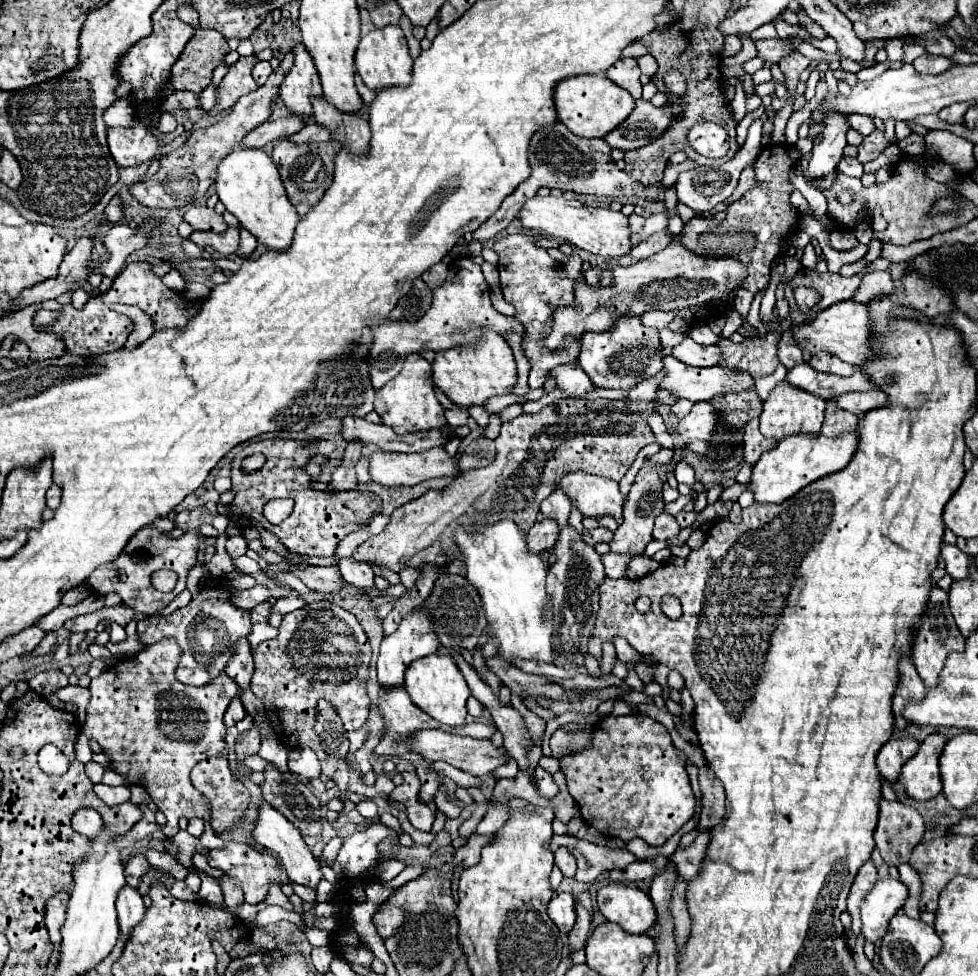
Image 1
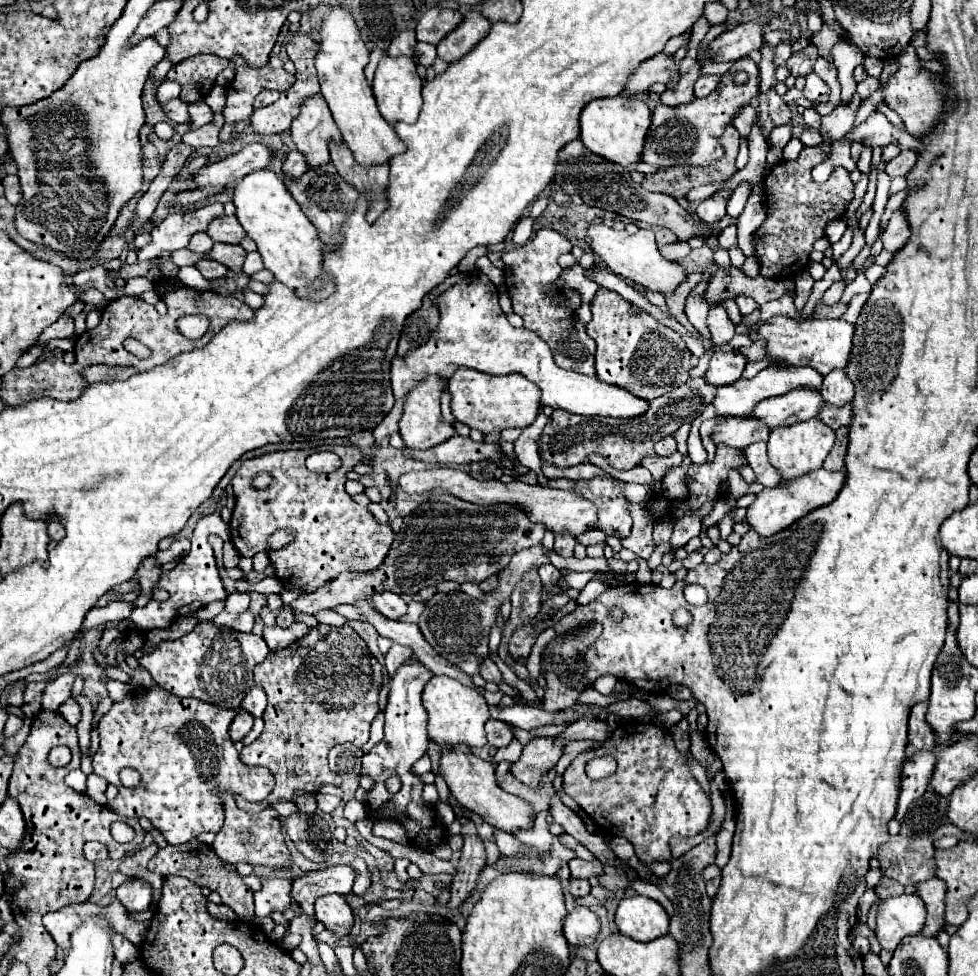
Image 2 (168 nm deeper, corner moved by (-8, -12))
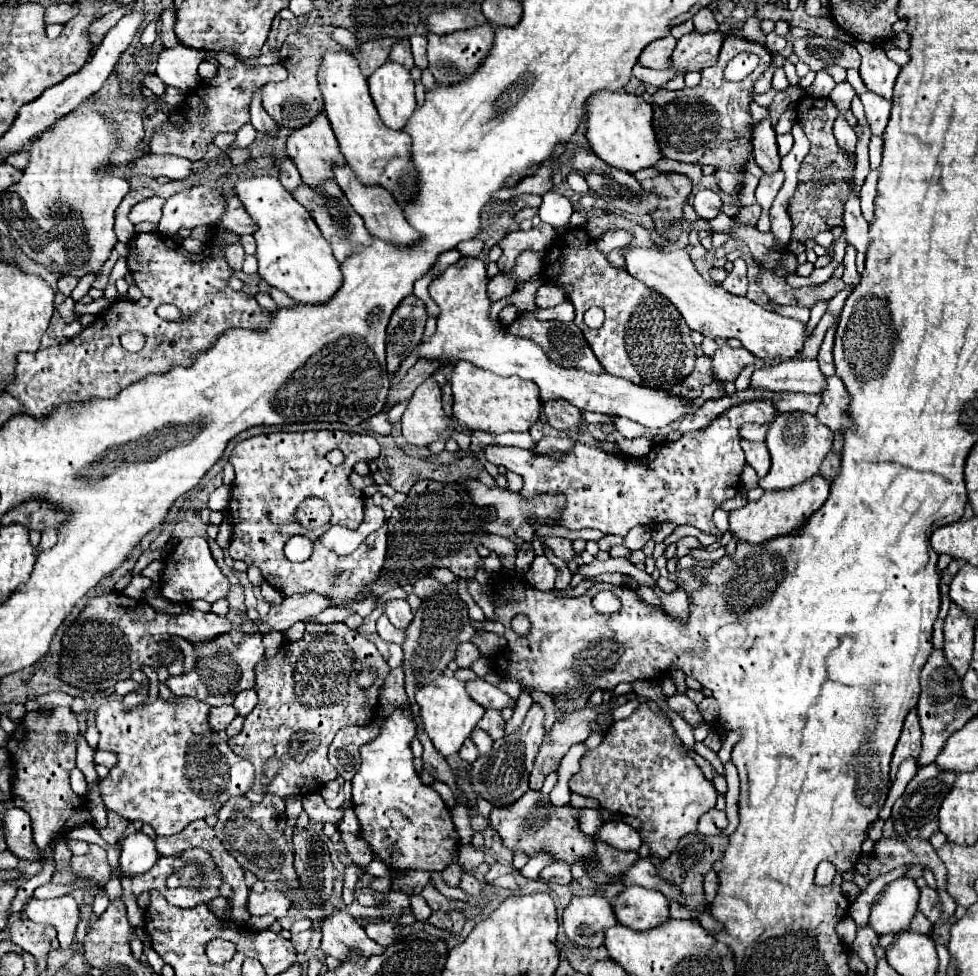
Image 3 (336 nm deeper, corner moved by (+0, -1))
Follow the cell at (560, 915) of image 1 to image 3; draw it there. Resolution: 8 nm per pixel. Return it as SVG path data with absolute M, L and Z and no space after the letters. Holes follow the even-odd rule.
M594 894L594 896L576 896L564 908L564 930L570 942L576 946L600 948L604 944L604 934L608 928L616 926L612 904Z

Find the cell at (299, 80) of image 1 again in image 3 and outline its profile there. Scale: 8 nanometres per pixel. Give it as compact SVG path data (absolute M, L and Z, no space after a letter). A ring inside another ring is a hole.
M320 114L314 122L310 122L308 126L304 128L298 128L292 132L292 136L288 138L288 156L290 160L296 164L300 176L302 176L302 184L308 186L308 188L318 188L320 184L324 184L326 180L334 178L334 172L332 168L338 164L342 166L344 164L344 156L338 148L338 142L336 142L336 136L330 128L330 122L324 114Z

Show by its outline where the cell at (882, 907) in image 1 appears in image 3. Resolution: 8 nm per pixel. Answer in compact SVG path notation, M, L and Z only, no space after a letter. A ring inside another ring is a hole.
M898 878L886 884L880 898L872 904L870 926L878 936L898 934L908 930L916 910L918 910L920 888L912 878Z

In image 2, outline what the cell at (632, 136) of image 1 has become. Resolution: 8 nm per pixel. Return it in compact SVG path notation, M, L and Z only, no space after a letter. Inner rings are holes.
M742 59L728 73L722 75L718 89L708 97L694 99L686 105L676 105L676 107L666 107L658 103L652 111L652 125L648 129L640 159L654 167L706 165L718 161L724 153L724 149L718 145L718 137L722 135L724 127L730 125L736 111L748 105L750 99L756 95L758 95L758 65L752 59ZM738 71L748 73L748 81L744 85L736 85L732 81L732 75Z

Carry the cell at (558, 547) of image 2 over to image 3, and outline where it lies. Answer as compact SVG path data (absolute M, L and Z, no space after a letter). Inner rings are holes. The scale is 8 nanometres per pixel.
M548 538L548 540L546 540L546 546L548 546L558 558L562 558L562 560L566 560L566 562L570 562L570 560L576 556L576 552L574 552L574 548L572 548L572 542L566 540L566 538Z

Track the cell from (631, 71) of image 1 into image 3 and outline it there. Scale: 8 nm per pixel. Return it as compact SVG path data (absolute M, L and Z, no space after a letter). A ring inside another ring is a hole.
M664 36L664 38L660 38L660 40L654 40L654 42L650 42L644 50L642 50L642 54L640 54L640 64L642 66L646 66L646 68L654 68L654 70L668 70L670 66L668 66L668 58L672 56L672 52L674 52L674 48L676 48L676 38L674 36Z

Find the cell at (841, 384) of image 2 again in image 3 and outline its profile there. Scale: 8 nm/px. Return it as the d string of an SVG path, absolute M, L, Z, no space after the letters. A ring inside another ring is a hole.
M830 376L828 388L822 392L822 404L816 412L816 418L828 426L832 432L848 432L854 430L854 422L850 420L850 394L844 382L838 376Z

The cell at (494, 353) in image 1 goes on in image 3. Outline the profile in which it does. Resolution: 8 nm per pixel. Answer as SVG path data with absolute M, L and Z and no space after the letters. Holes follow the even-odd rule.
M460 360L452 370L452 392L454 392L454 418L468 430L484 430L490 434L504 432L528 432L532 424L538 422L542 414L542 400L538 386L532 380L522 380L516 376L502 378L486 372L470 362Z

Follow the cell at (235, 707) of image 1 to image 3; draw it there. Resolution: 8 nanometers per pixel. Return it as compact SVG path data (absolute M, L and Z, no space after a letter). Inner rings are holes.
M218 706L218 708L210 708L208 714L208 724L212 730L226 730L226 726L236 718L236 710L234 706Z

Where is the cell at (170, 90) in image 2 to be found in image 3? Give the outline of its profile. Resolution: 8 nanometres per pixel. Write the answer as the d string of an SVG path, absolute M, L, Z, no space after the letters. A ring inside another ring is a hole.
M188 46L162 48L162 58L158 60L156 74L164 84L176 86L187 94L197 88L201 79L198 64L206 58L206 52L192 50Z

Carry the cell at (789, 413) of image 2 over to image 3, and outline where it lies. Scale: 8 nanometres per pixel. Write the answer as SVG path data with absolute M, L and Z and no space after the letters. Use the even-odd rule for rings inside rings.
M768 400L746 402L726 410L704 432L686 432L676 442L658 444L644 458L606 454L598 438L580 430L572 436L574 448L560 460L508 446L488 446L486 460L522 476L524 500L548 492L562 494L566 506L556 524L568 530L596 528L602 534L626 536L634 526L654 528L658 522L674 522L676 526L690 524L706 534L722 536L712 514L740 488L740 472L746 464L744 454L740 454L740 426L746 422L764 424L774 418L774 406Z

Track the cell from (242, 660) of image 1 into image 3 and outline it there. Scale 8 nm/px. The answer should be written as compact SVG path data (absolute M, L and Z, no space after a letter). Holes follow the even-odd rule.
M246 690L246 692L240 692L232 704L238 712L238 716L246 716L252 712L252 708L256 706L256 692L254 690Z

